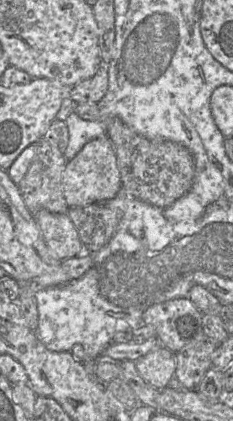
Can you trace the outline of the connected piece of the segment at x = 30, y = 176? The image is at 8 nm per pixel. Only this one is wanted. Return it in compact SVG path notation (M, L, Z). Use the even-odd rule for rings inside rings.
M43 138L34 146L34 158L18 184L22 199L32 215L41 209L67 213L69 206L62 189L62 173L67 159Z

